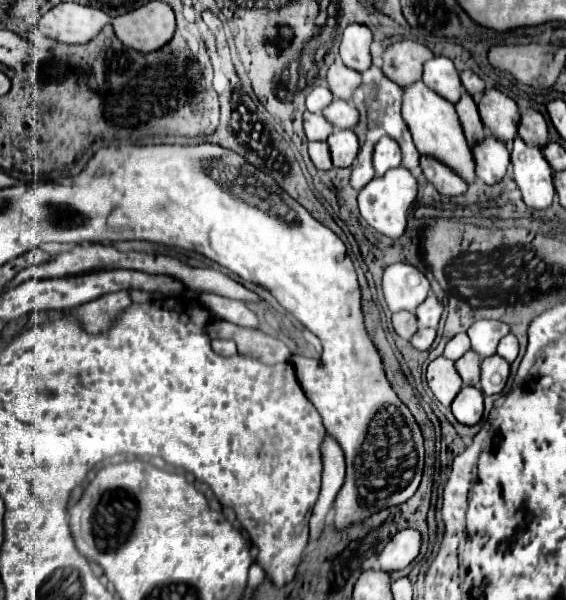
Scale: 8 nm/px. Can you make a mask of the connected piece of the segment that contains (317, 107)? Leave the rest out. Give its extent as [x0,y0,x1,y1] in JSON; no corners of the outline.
[306,86,334,114]

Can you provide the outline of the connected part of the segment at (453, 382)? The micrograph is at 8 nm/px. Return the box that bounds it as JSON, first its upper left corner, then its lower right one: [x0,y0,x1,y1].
[426,356,462,406]

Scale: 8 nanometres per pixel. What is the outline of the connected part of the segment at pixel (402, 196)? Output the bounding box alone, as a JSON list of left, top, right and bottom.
[358,166,418,238]

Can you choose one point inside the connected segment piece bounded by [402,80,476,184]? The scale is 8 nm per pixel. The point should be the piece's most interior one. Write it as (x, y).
(434, 124)

